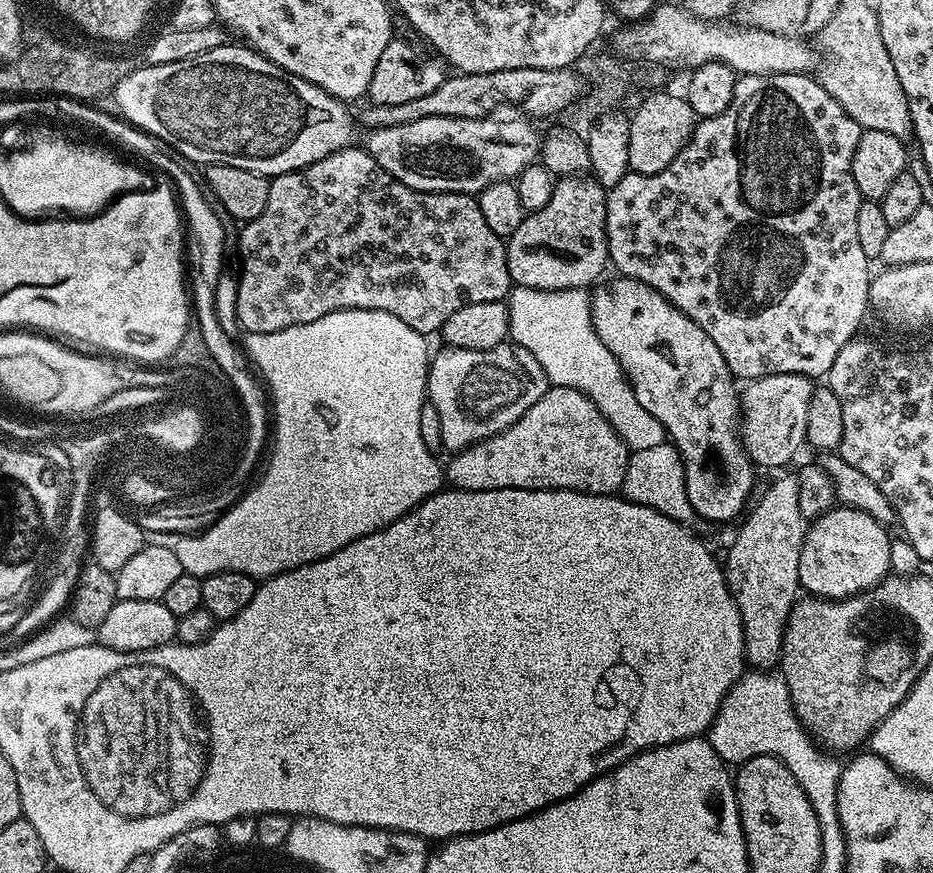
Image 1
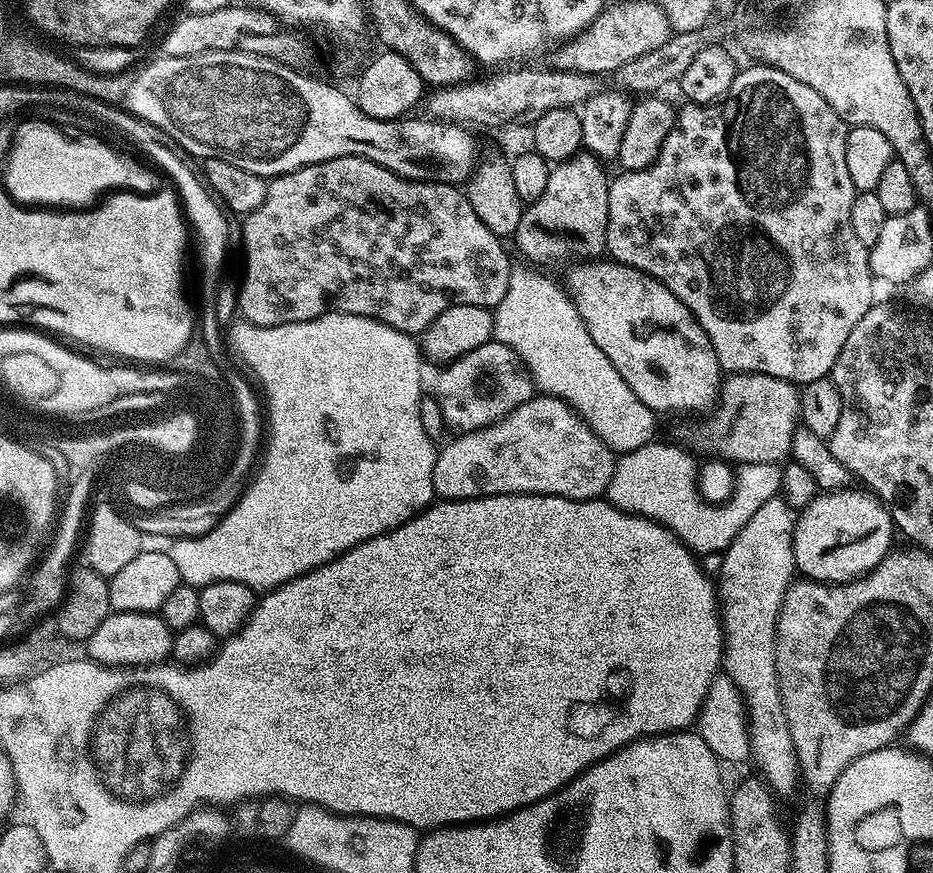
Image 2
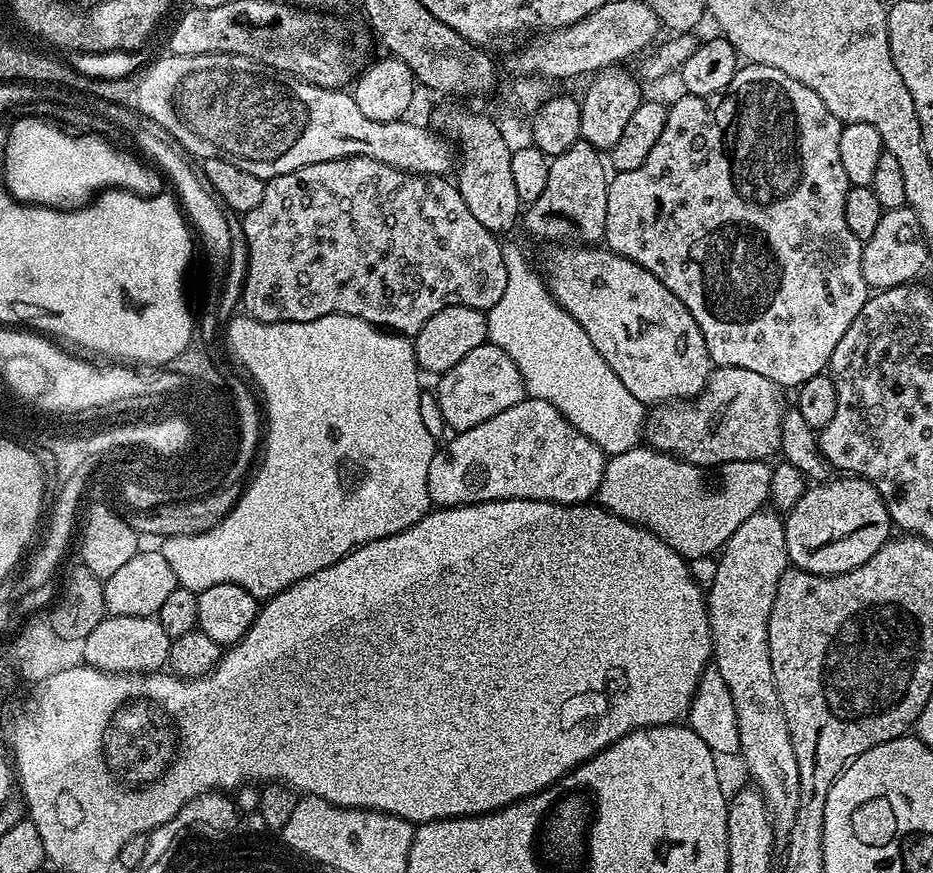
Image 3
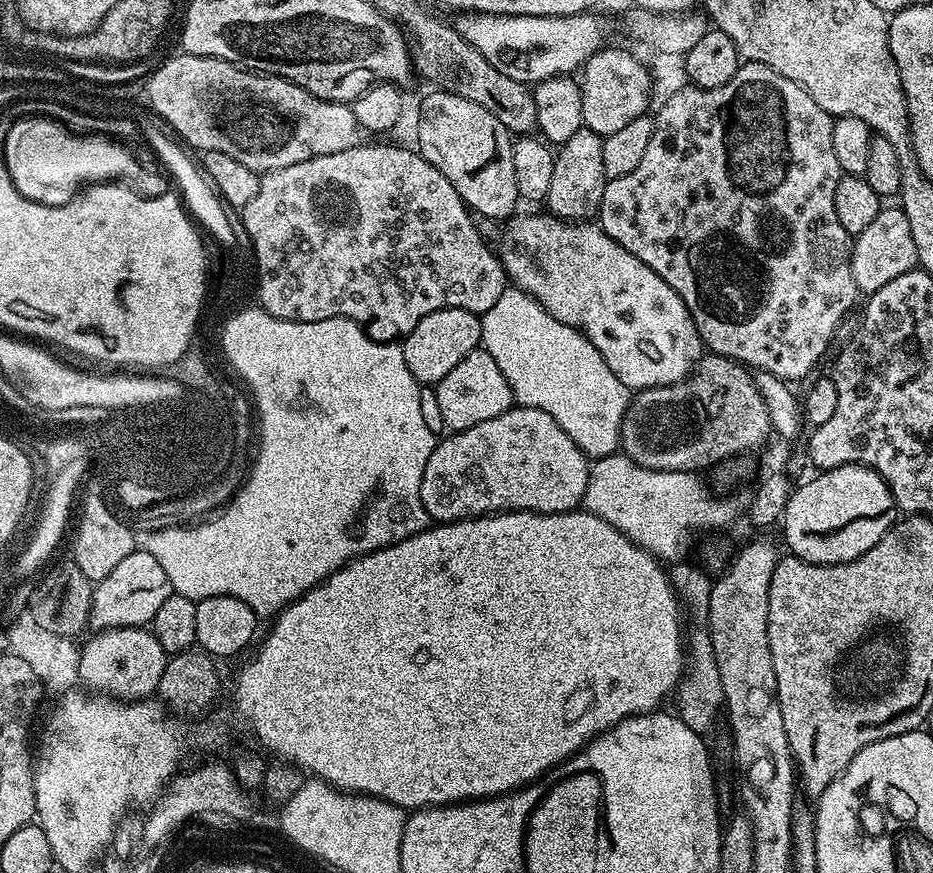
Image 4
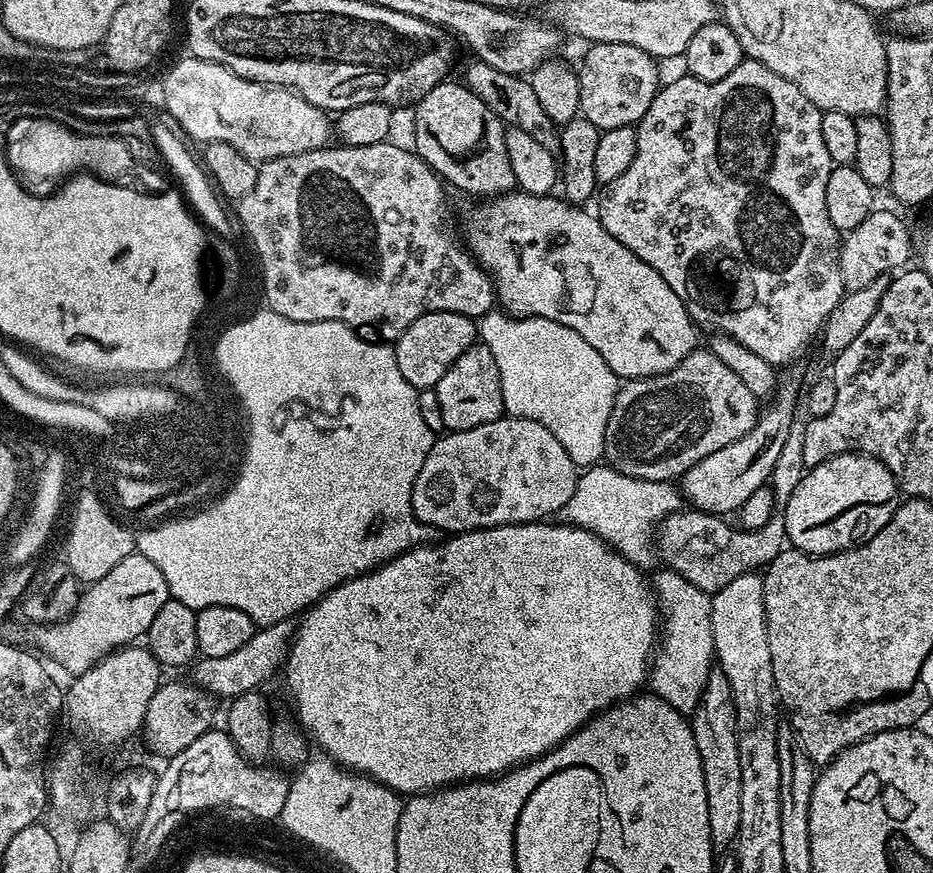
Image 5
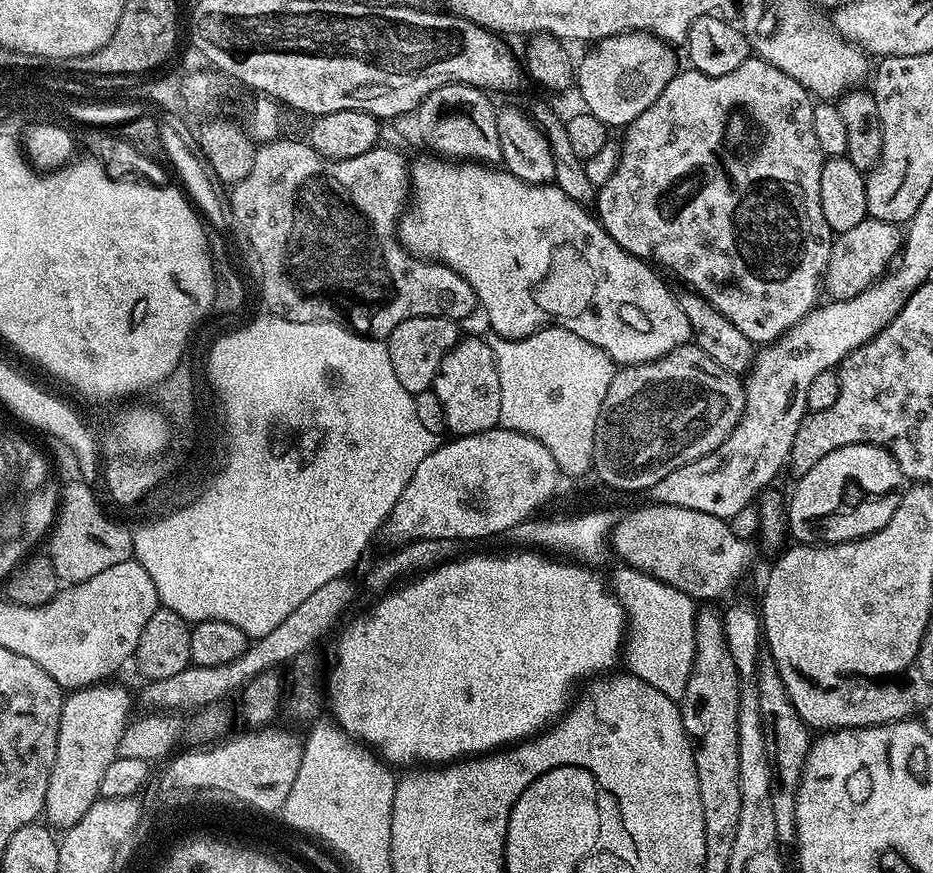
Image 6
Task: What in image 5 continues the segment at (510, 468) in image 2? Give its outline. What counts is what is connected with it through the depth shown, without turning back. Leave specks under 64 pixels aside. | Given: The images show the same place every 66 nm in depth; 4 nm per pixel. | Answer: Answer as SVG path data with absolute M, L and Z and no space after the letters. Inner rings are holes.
M504 414L498 420L474 426L474 430L448 432L433 443L426 462L422 462L422 470L418 470L418 478L414 478L412 512L429 529L441 528L444 534L507 524L535 524L555 517L562 510L574 494L577 477L578 465L546 426Z

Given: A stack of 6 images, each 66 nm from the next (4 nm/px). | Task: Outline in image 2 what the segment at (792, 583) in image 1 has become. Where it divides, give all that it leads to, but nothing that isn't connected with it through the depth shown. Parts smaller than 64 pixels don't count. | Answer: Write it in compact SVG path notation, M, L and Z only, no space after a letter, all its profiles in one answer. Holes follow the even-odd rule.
M777 495L763 503L750 522L742 527L727 549L723 551L722 570L718 573L718 599L722 605L724 621L724 662L723 671L739 686L746 697L746 707L750 713L752 736L751 759L756 760L764 774L763 779L779 796L788 796L795 790L801 779L800 763L796 760L794 742L790 738L790 726L782 706L780 687L776 681L776 627L778 616L784 605L786 590L797 575L794 562L794 530L797 513L783 495Z

